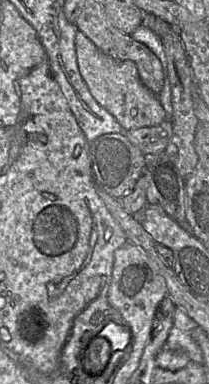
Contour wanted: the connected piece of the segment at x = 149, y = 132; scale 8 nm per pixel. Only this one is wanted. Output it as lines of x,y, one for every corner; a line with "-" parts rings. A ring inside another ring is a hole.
166,119
159,125
125,131
127,138
146,156
155,156
165,151
173,134
173,125

